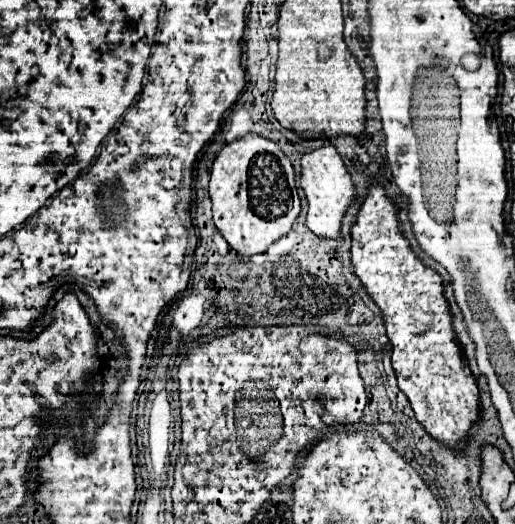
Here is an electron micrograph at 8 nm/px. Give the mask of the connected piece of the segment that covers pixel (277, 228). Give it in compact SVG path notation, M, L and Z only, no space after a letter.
M247 134L221 148L211 166L209 196L213 202L213 222L239 256L265 252L291 230L299 216L291 160L273 140L257 134Z

